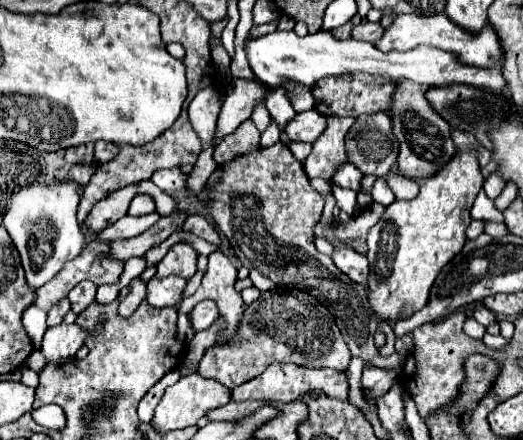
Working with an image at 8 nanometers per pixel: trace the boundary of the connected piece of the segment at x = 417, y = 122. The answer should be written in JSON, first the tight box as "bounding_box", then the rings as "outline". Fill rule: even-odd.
{"bounding_box":[389,80,457,180],"outline":[[[399,80],[395,82],[395,92],[391,96],[391,106],[389,106],[393,134],[399,142],[397,172],[413,180],[423,180],[435,174],[457,152],[451,140],[451,134],[449,134],[449,124],[429,104],[425,96],[427,90],[431,90],[431,86],[409,82],[409,80]]]}

